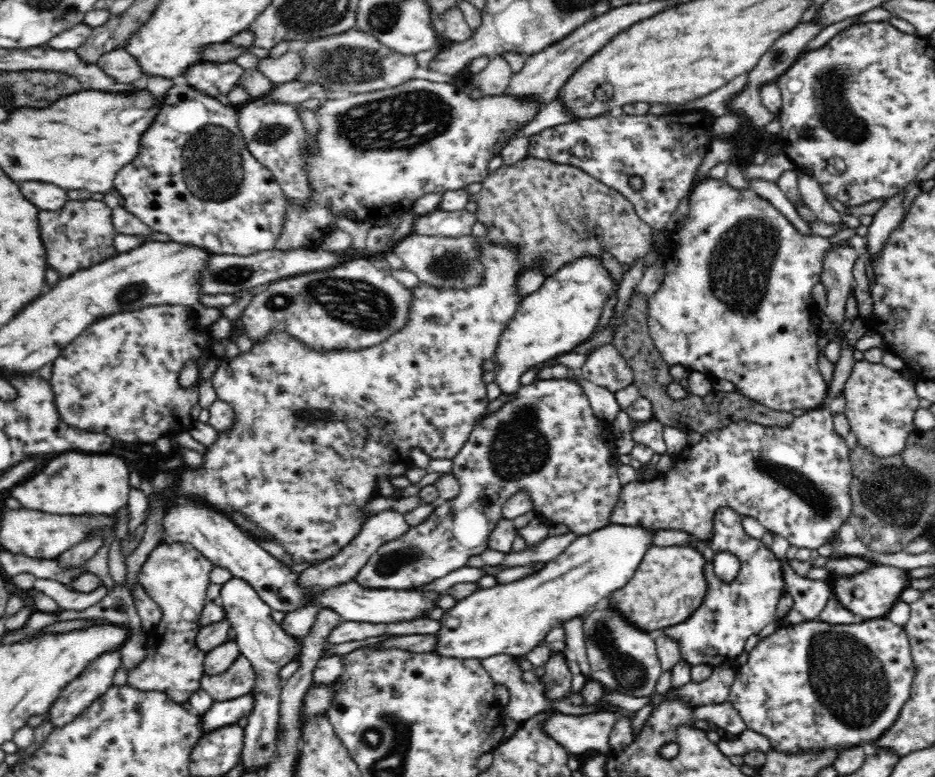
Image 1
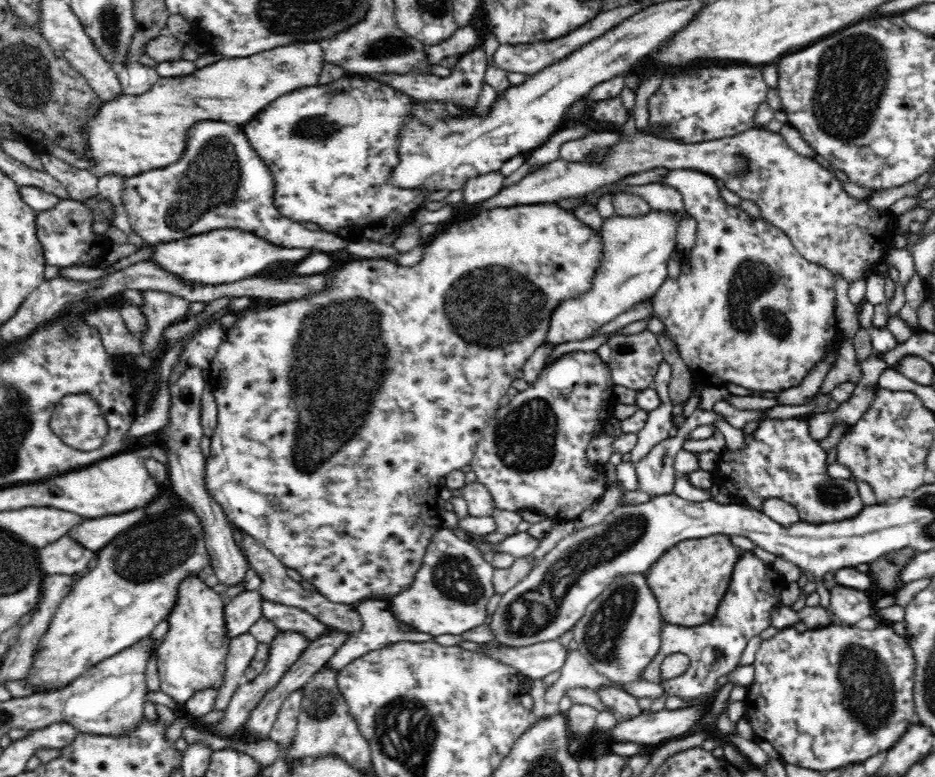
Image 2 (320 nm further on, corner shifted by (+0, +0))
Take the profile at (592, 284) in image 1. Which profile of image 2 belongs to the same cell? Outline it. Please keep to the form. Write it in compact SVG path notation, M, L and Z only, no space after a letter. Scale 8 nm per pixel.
M651 209L641 216L615 214L613 218L604 219L600 230L604 260L597 270L592 288L578 298L561 302L555 308L545 342L560 345L572 340L584 340L648 296L655 295L662 283L668 280L667 264L672 254L677 252L678 226L686 217L686 212Z

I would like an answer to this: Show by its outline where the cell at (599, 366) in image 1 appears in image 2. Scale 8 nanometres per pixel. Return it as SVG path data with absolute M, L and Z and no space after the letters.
M648 328L635 334L614 333L610 334L606 342L611 348L609 367L616 385L625 386L632 390L641 391L652 386L658 367L664 361L664 354L658 342L658 334Z

